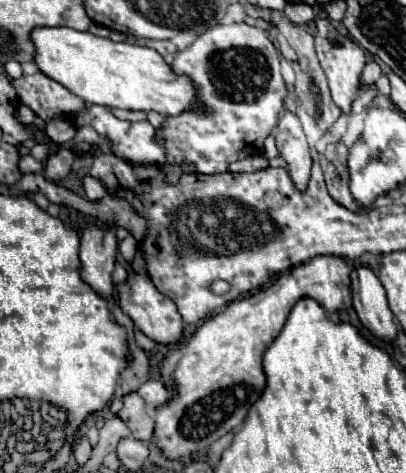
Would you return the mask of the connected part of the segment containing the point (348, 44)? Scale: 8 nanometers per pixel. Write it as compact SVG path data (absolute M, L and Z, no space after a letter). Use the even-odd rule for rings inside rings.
M321 17L315 21L315 51L317 51L323 71L327 75L331 97L333 97L335 105L347 113L351 109L351 103L357 99L359 89L361 89L361 71L365 67L363 49L349 35L343 35L341 31L337 31L331 19Z

